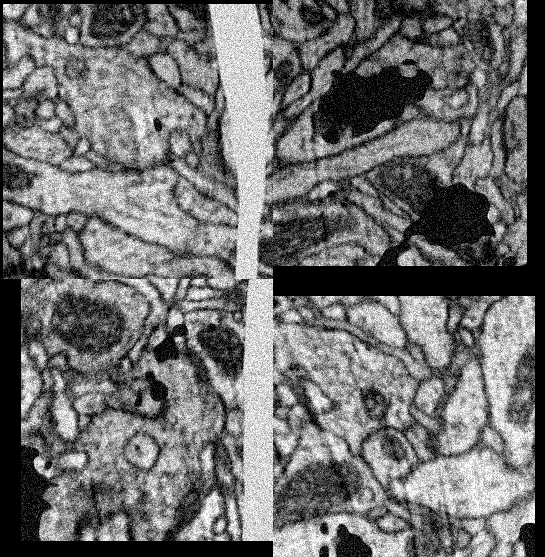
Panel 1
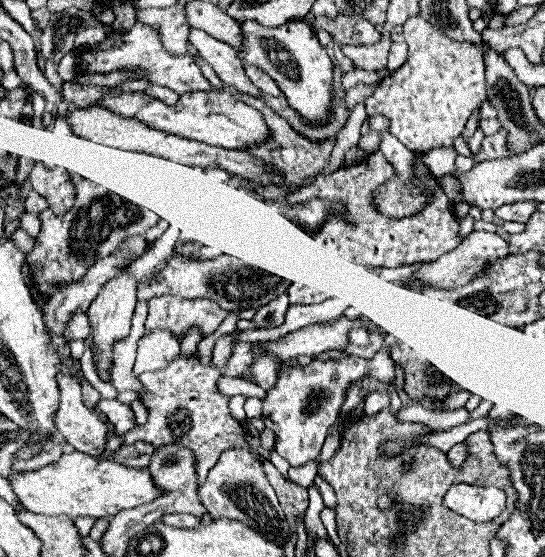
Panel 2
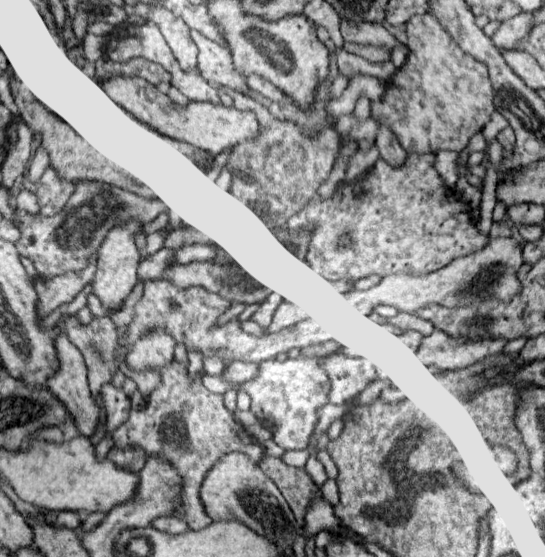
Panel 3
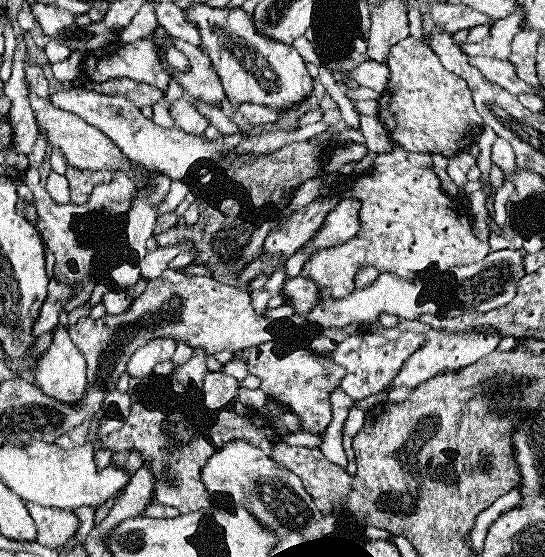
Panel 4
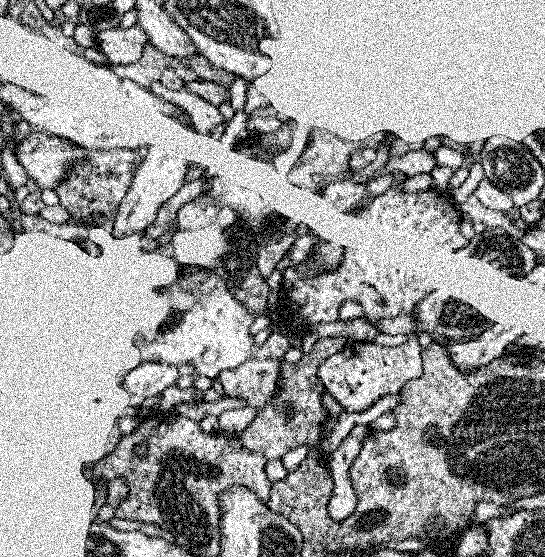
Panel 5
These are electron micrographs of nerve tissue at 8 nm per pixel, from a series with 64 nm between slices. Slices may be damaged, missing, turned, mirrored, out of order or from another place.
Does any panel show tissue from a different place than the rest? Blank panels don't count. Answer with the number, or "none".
none

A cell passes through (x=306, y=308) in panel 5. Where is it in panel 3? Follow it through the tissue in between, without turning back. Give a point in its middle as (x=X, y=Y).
(x=404, y=227)

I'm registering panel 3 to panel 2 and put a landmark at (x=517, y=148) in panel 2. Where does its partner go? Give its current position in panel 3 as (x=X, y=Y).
(x=533, y=152)

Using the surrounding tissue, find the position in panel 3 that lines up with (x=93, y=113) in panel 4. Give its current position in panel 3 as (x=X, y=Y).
(x=116, y=90)

